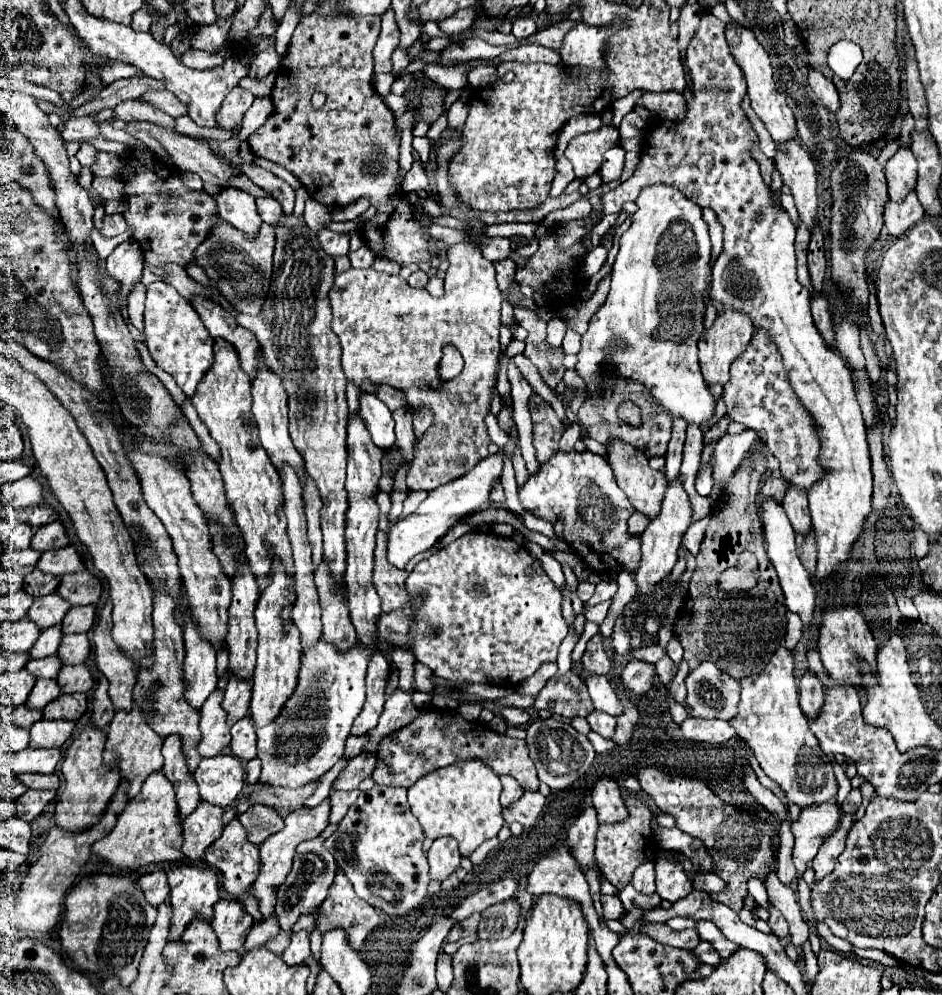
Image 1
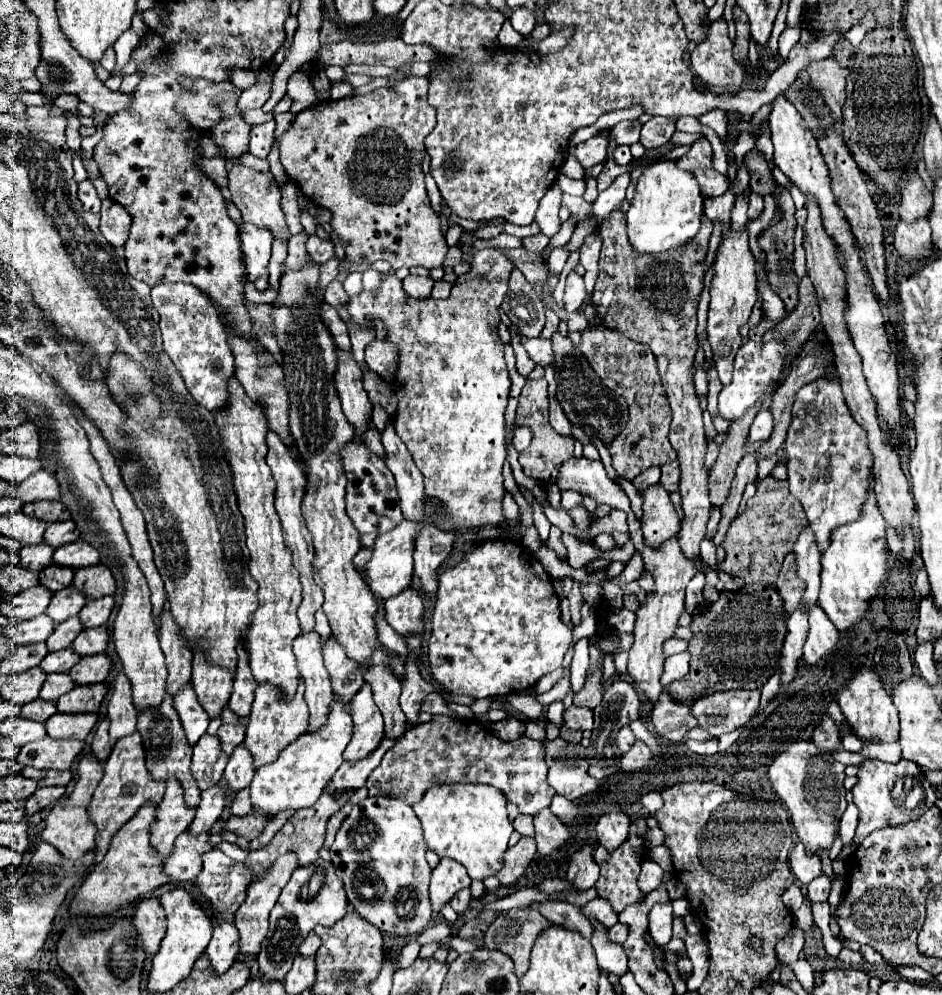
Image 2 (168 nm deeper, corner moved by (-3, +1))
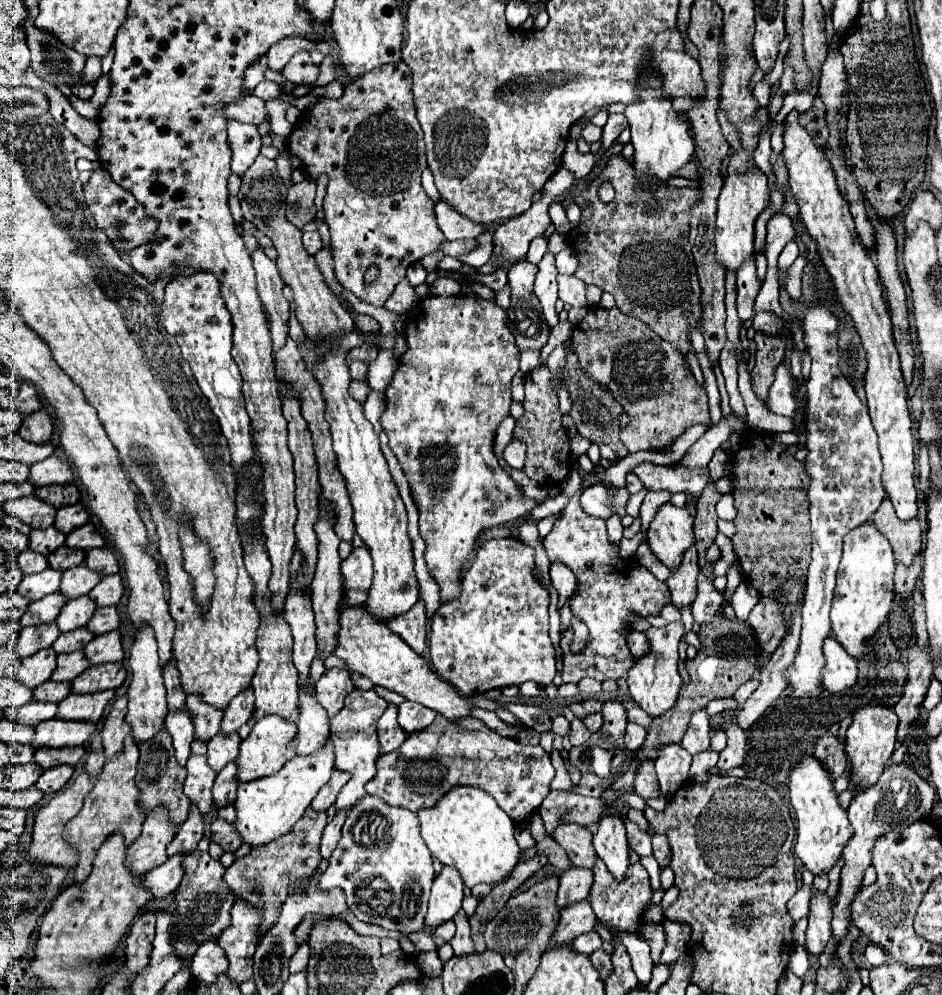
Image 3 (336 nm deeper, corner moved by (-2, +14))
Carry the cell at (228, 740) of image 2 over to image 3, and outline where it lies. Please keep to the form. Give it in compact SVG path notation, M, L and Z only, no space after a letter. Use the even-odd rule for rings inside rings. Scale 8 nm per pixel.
M219 731L211 741L207 743L207 763L215 769L221 771L229 761L233 761L239 753L239 743L241 737L239 733L231 733L231 737L223 737L223 731Z

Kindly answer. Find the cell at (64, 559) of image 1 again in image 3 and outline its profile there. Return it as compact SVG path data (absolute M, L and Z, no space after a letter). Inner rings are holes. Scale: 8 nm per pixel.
M87 523L87 525L83 525L83 527L73 529L73 531L67 535L65 545L71 545L73 549L83 549L83 551L87 551L87 549L103 547L103 545L105 545L105 539L103 539L103 535L101 535L91 523Z

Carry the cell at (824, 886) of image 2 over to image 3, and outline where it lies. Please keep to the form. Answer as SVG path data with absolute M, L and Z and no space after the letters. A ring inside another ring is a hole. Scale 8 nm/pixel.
M811 885L809 901L809 929L807 929L807 951L819 955L831 937L831 901L827 891L819 891Z

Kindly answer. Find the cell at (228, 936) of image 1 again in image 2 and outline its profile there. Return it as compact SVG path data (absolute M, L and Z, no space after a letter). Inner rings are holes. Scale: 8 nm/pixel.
M222 922L214 928L212 940L204 952L214 974L220 976L234 964L238 956L238 938L240 936L236 934L236 926L230 922Z

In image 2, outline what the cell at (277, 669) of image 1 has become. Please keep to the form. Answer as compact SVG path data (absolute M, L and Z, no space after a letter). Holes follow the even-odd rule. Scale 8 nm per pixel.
M302 682L298 686L296 698L292 702L284 702L280 698L280 692L276 690L276 686L260 684L256 688L256 700L252 704L252 714L250 714L250 722L246 728L246 740L244 740L244 746L250 750L250 754L254 758L254 770L274 762L288 744L292 744L296 738L300 738L300 734L304 734L304 722L308 722L308 706L304 702L304 684Z

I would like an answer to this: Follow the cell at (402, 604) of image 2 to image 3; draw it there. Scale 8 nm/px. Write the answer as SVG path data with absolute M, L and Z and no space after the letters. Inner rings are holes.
M419 599L407 613L391 617L387 625L391 625L391 631L397 633L415 653L423 655L427 639L427 611L423 599Z

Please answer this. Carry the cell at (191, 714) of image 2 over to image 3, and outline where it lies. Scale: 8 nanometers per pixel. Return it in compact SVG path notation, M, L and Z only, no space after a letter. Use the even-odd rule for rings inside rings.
M177 709L175 713L169 711L165 717L165 727L169 729L169 733L173 737L175 757L179 761L179 765L185 765L185 761L189 757L189 745L193 741L193 733L195 733L191 711L189 709Z

